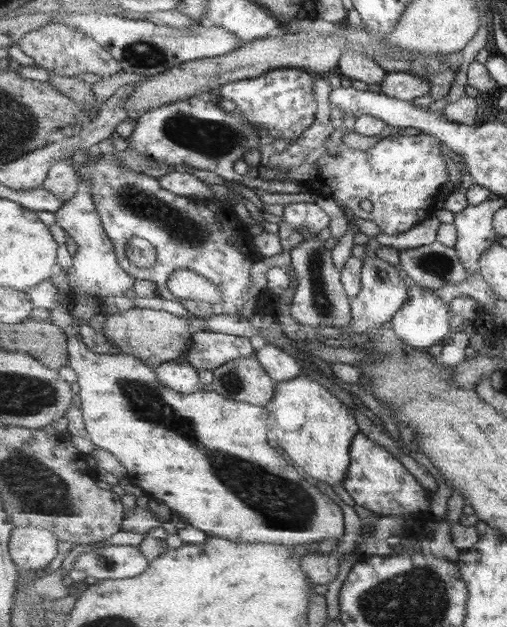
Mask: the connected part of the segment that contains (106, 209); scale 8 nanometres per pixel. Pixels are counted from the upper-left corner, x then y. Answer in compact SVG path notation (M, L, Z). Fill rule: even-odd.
M97 144L89 151L80 151L74 160L74 167L78 169L81 179L91 185L98 213L107 234L113 240L118 261L130 275L153 281L159 297L176 302L179 298L168 289L167 281L170 276L179 269L195 271L215 283L224 292L224 300L220 304L179 300L186 310L196 318L240 314L242 307L246 305L244 295L250 287L252 265L256 259L248 258L250 252L242 254L236 248L236 245L240 245L240 239L244 240L248 233L247 225L235 216L233 208L224 207L216 199L204 200L176 195L164 189L159 179L122 169L114 155L103 157ZM132 237L143 237L155 245L157 262L154 265L138 267L127 258L127 243Z

